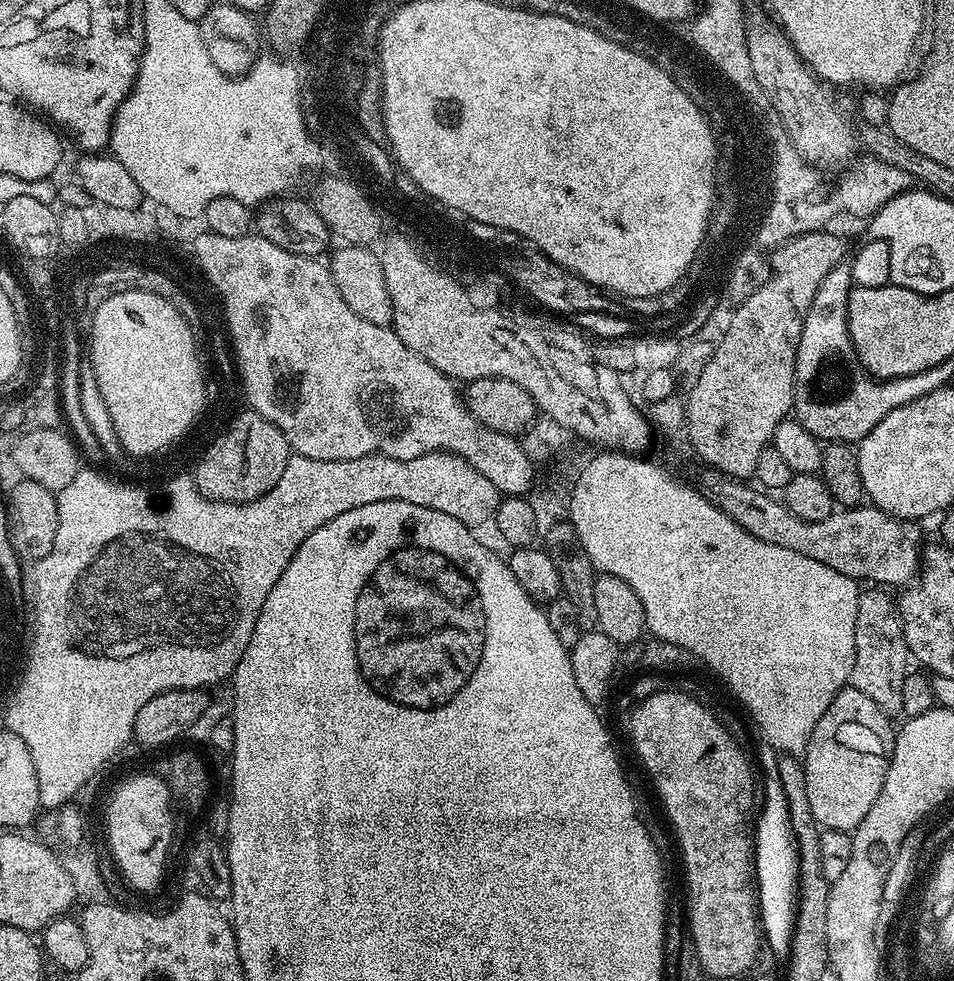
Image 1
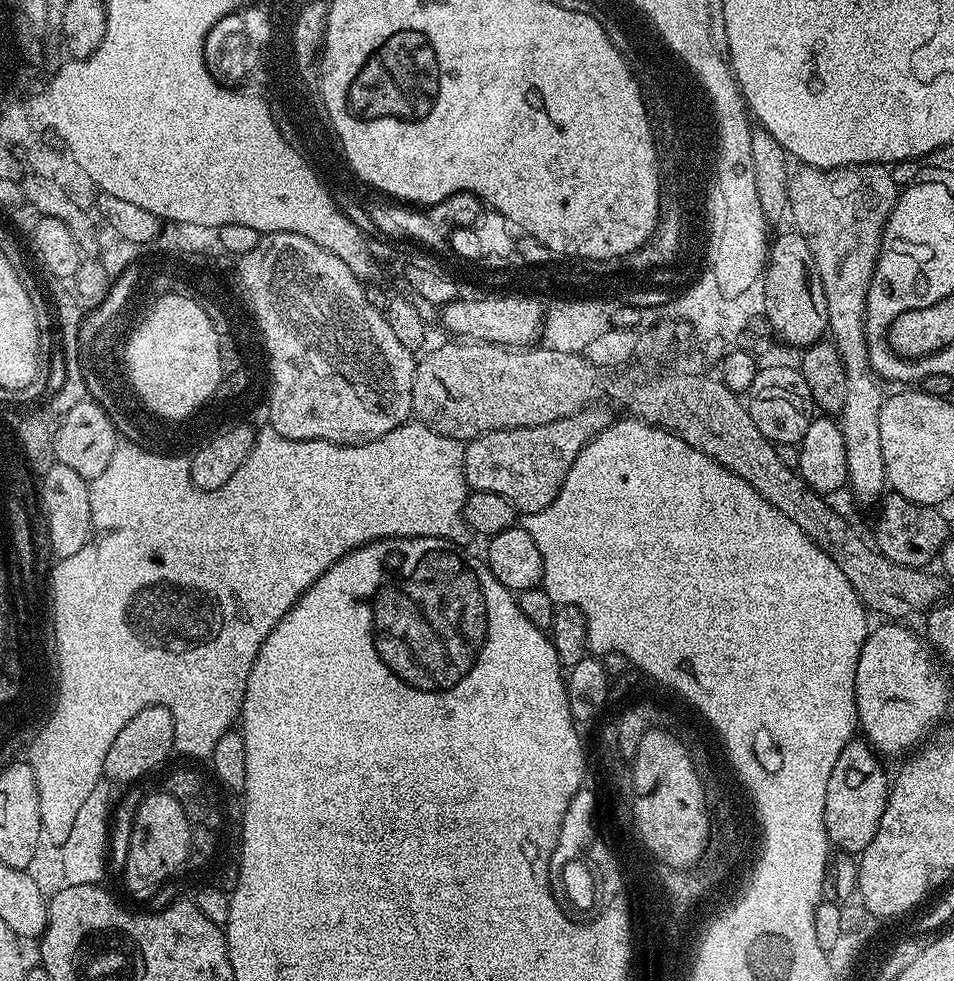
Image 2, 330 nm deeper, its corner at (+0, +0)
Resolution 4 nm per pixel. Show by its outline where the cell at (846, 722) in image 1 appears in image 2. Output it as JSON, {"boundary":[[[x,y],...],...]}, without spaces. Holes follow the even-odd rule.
{"boundary":[[[853,738],[840,751],[838,762],[834,762],[834,770],[830,770],[830,782],[826,782],[824,825],[829,845],[833,849],[859,854],[866,846],[870,846],[870,838],[874,838],[878,830],[878,822],[882,822],[890,787],[890,776],[884,773],[884,768],[880,763],[882,763],[881,757],[877,755],[872,745],[860,738]]]}

